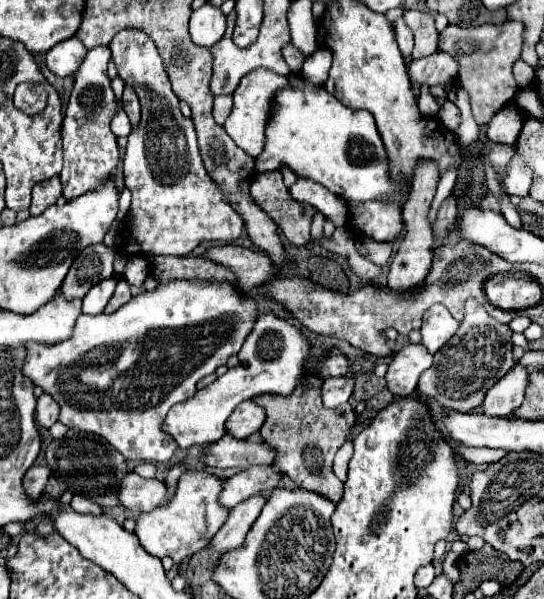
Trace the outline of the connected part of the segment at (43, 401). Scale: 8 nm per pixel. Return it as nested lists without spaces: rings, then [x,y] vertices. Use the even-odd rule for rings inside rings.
[[[48,393],[38,397],[38,405],[36,405],[38,426],[49,429],[58,421],[58,413],[60,413],[60,405]]]

